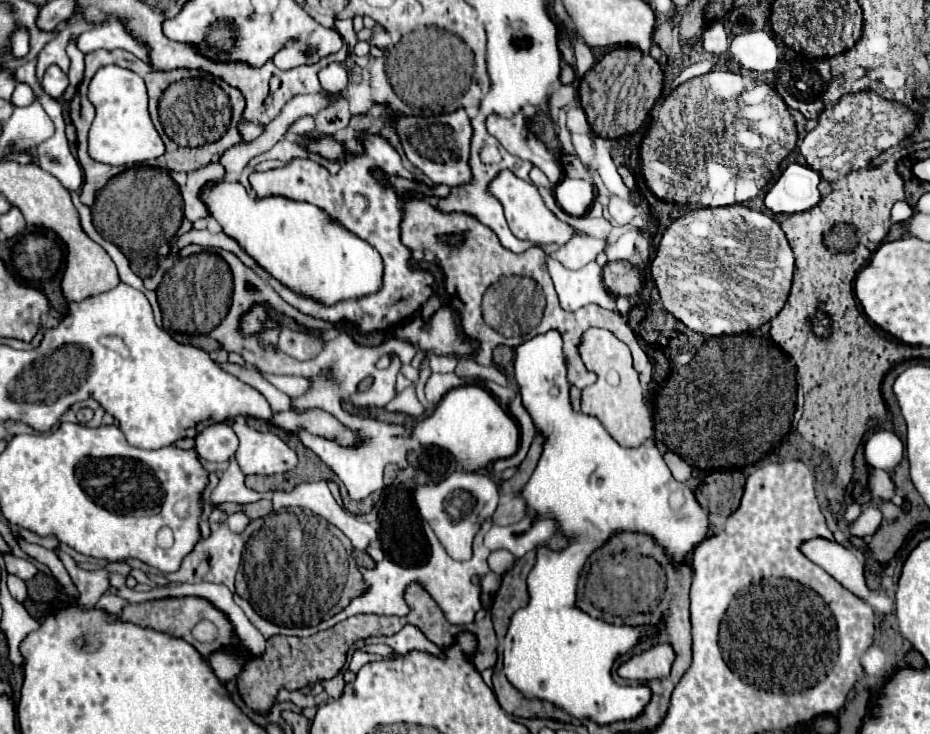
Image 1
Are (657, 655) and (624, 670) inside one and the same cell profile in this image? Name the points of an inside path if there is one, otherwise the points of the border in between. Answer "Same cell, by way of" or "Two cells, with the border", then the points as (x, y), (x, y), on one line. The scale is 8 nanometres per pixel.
Same cell, by way of (643, 664)

